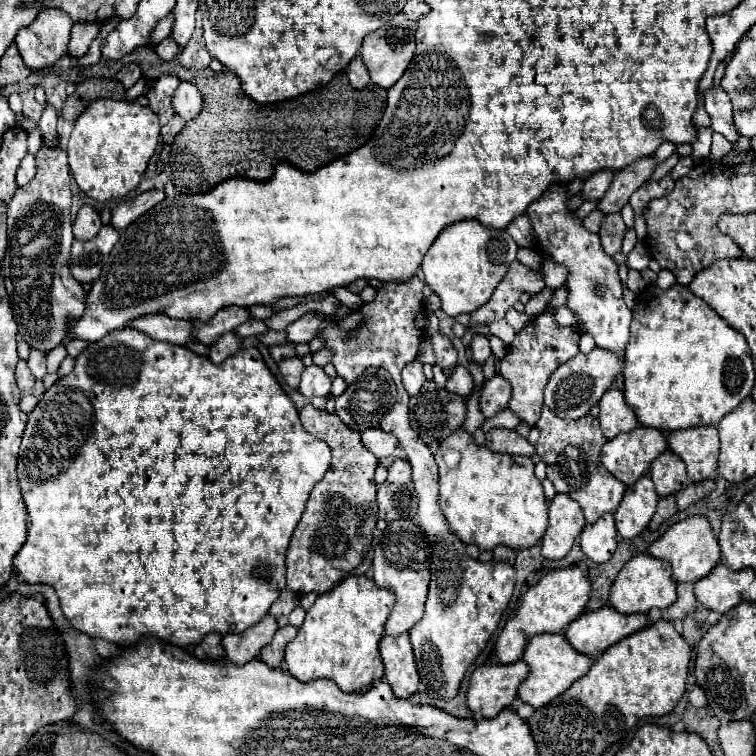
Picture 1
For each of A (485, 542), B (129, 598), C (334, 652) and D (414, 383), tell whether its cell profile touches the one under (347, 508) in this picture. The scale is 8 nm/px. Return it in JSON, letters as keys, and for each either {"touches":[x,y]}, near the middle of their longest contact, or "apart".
{"A":"apart","B":{"touches":[309,494]},"C":{"touches":[334,585]},"D":"apart"}

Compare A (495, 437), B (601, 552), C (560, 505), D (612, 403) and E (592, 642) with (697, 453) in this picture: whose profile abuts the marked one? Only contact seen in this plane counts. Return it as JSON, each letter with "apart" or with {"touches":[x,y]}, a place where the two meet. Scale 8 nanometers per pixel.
{"A":"apart","B":"apart","C":"apart","D":"apart","E":"apart"}

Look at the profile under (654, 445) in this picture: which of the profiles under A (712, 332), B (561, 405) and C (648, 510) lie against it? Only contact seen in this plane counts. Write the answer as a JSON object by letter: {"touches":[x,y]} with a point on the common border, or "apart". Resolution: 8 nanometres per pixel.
{"A":{"touches":[652,427]},"B":"apart","C":{"touches":[637,480]}}

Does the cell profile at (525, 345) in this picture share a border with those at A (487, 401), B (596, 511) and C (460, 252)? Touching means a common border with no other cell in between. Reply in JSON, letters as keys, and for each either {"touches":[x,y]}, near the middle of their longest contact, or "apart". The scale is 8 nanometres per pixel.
{"A":{"touches":[509,385]},"B":{"touches":[540,414]},"C":"apart"}

